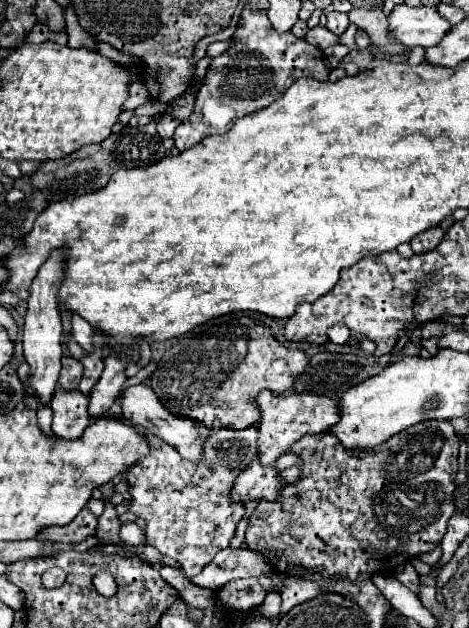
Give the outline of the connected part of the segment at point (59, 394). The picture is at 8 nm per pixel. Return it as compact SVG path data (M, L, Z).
M56 390L50 400L54 420L52 432L60 438L76 438L84 432L90 422L88 414L88 396L80 390Z

